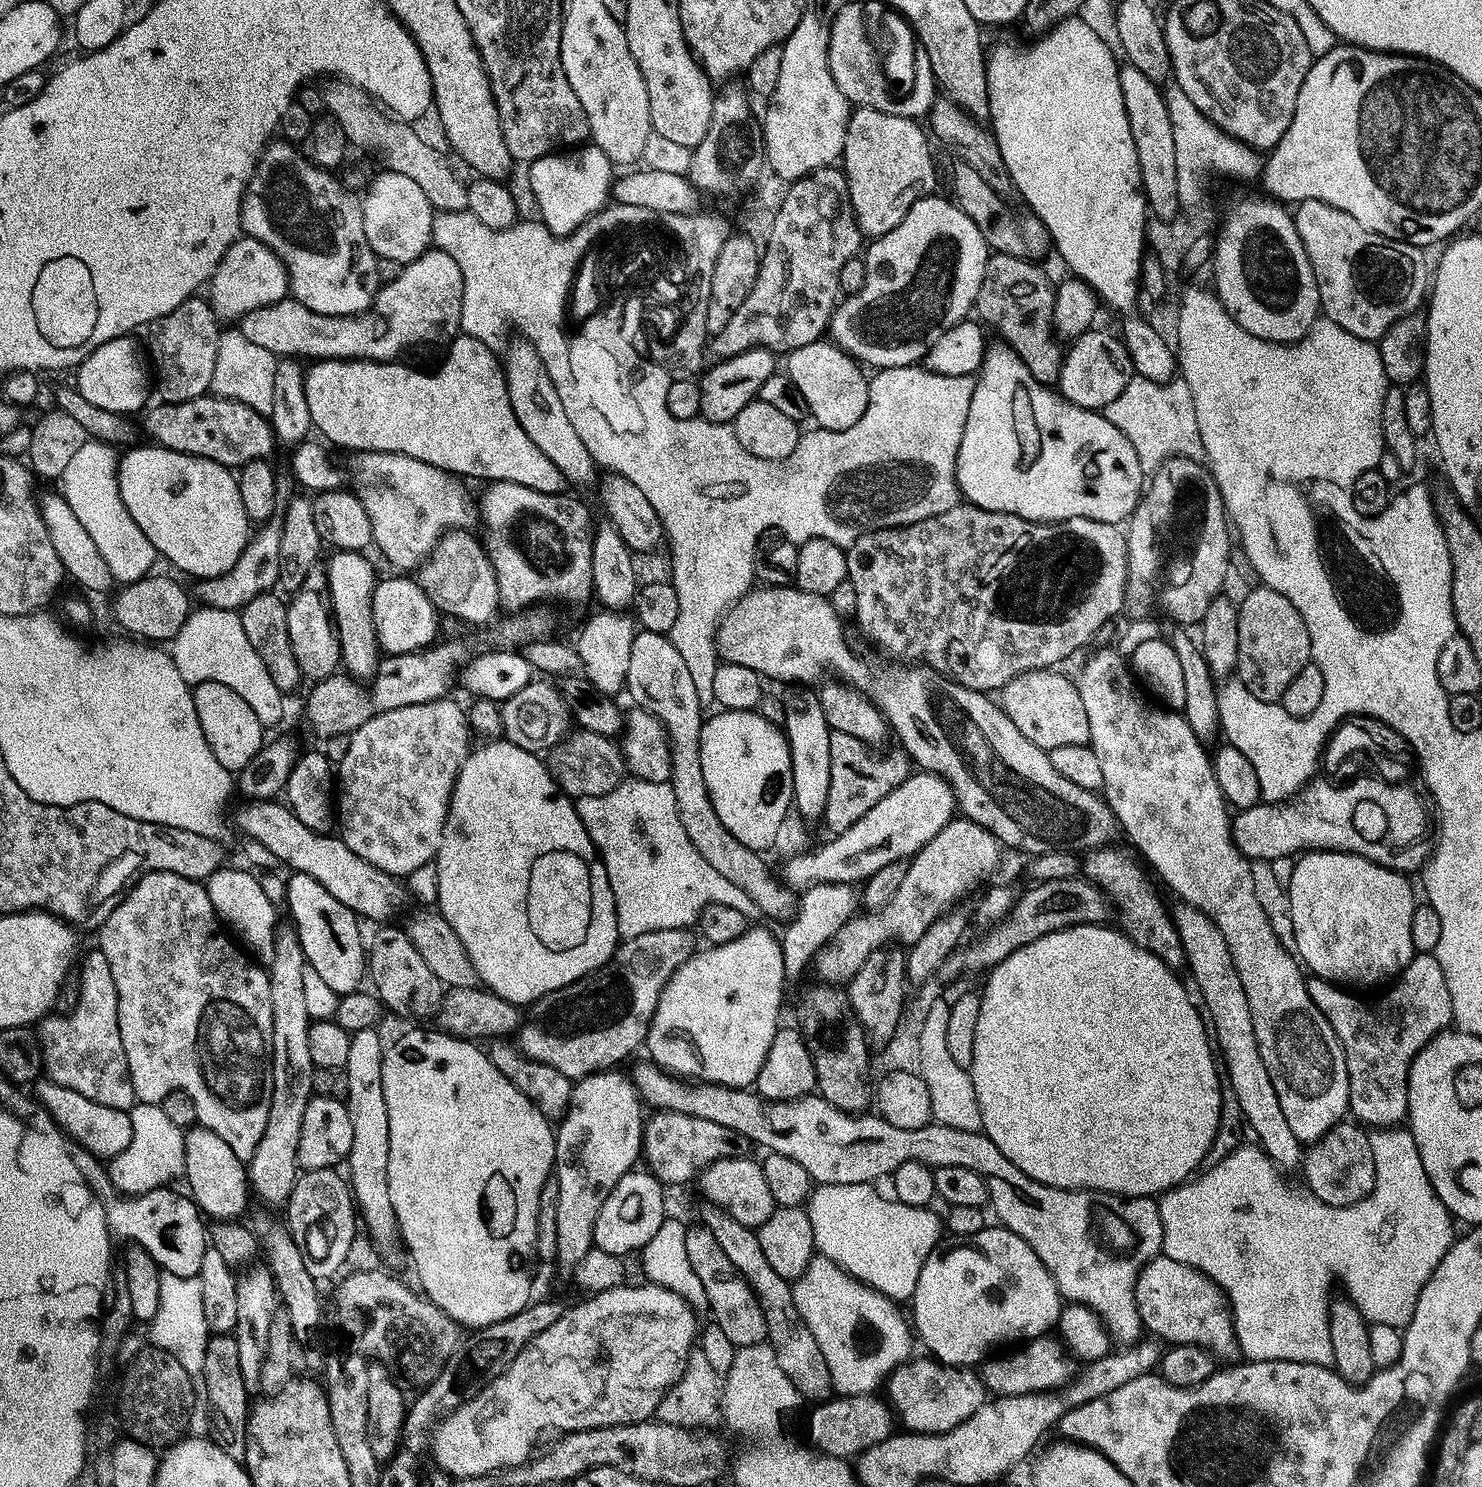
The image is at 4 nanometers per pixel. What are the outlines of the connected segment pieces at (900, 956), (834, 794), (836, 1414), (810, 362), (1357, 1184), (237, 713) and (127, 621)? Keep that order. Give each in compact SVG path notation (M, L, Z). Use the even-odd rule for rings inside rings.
M885 946L870 956L858 970L858 974L848 981L846 991L848 1001L860 1019L864 1034L873 1045L884 1046L892 1036L897 1035L900 1015L904 1012L904 984L908 980L908 961L899 947Z
M830 734L830 790L822 817L832 834L842 833L853 826L871 807L877 806L910 775L910 760L903 751L893 756L875 756L873 749L850 734Z
M869 1394L867 1396L840 1396L832 1398L825 1402L815 1405L816 1408L812 1412L812 1417L808 1420L808 1436L813 1445L819 1451L824 1452L827 1456L838 1456L841 1458L855 1458L861 1452L870 1450L874 1446L878 1446L889 1436L893 1435L892 1416L894 1420L894 1412L891 1407L883 1399L879 1400L879 1395Z
M825 339L816 340L814 343L806 344L800 348L796 348L787 353L786 360L786 374L801 391L808 406L808 411L814 421L819 427L830 430L846 430L850 426L854 426L862 414L866 412L866 406L869 405L869 386L868 376L862 371L863 367L852 357L842 351L839 347L831 341Z
M1348 1123L1335 1124L1322 1138L1307 1145L1302 1156L1307 1191L1335 1208L1350 1206L1374 1190L1374 1150L1370 1150L1370 1135L1359 1123Z
M207 680L195 685L192 697L202 734L210 750L214 750L214 758L218 758L218 762L222 762L228 772L238 773L265 745L265 725L260 723L258 714L250 710L250 702L246 702L246 698L242 698L242 694L234 694L234 690L230 690L230 686L222 686L222 682Z
M149 574L143 576L140 580L133 580L125 583L124 588L112 600L112 616L116 619L116 624L120 628L125 628L127 635L132 638L139 638L144 642L170 642L178 634L178 630L182 630L182 622L186 622L190 611L190 603L188 604L188 596L190 600L190 592L183 588L176 580L171 580L168 576L156 576L157 574Z

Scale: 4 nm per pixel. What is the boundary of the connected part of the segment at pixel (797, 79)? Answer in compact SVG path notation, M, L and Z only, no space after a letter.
M808 10L794 30L783 41L783 54L781 70L777 86L774 87L770 99L767 101L768 109L762 112L762 131L764 133L764 154L767 167L770 172L787 182L800 180L804 176L810 176L819 168L835 165L844 155L844 143L846 142L846 130L850 105L842 90L838 90L838 82L830 74L828 65L828 30L829 17L820 12Z

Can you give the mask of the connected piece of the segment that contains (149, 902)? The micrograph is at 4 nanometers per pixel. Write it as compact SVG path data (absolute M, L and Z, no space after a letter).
M147 872L140 877L110 914L110 918L106 918L106 922L100 925L98 935L98 951L106 954L110 976L114 978L114 990L118 994L118 1034L122 1034L122 1050L126 1050L128 1073L137 1101L141 1104L159 1104L162 1098L166 1098L166 1094L170 1094L170 1090L186 1090L186 1094L190 1094L190 1102L194 1102L199 1127L214 1130L214 1134L218 1134L218 1138L222 1138L222 1142L226 1142L226 1146L230 1146L230 1150L234 1150L240 1160L251 1160L262 1138L262 1130L266 1130L266 1118L270 1118L272 1011L267 971L247 951L240 952L241 945L229 935L220 917L216 915L207 887L201 881L182 878L182 874L173 872Z

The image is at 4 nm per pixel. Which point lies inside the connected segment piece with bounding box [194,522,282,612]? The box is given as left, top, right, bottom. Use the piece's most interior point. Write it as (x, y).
(258, 568)

